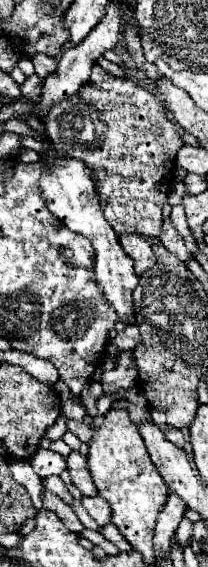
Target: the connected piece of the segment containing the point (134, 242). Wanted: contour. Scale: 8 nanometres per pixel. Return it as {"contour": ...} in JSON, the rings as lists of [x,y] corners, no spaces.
{"contour":[[[122,234],[120,244],[124,252],[134,260],[134,270],[138,276],[142,276],[146,270],[150,270],[156,264],[156,256],[152,256],[152,246],[142,236]]]}

